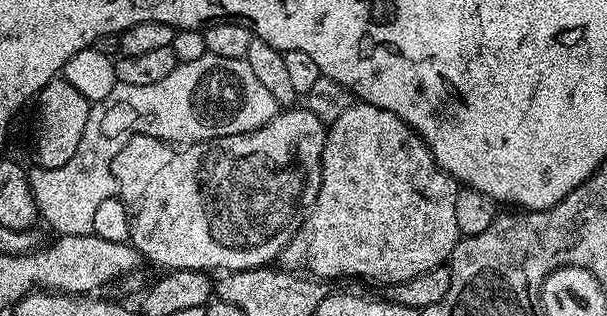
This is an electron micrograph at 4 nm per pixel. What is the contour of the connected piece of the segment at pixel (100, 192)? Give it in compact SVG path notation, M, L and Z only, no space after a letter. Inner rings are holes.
M204 53L199 59L182 61L167 75L167 79L159 79L159 83L151 83L147 87L131 87L116 84L102 101L94 101L87 125L75 150L75 155L55 170L30 168L28 170L31 191L35 195L37 215L42 222L46 221L57 235L87 235L95 227L95 210L101 206L103 199L115 196L116 181L112 177L110 161L118 151L119 139L126 135L146 133L159 140L172 143L177 147L191 145L195 141L208 141L211 137L226 137L250 133L263 127L279 111L275 99L270 92L259 83L259 78L251 71L251 67L239 59L223 59L219 55Z

